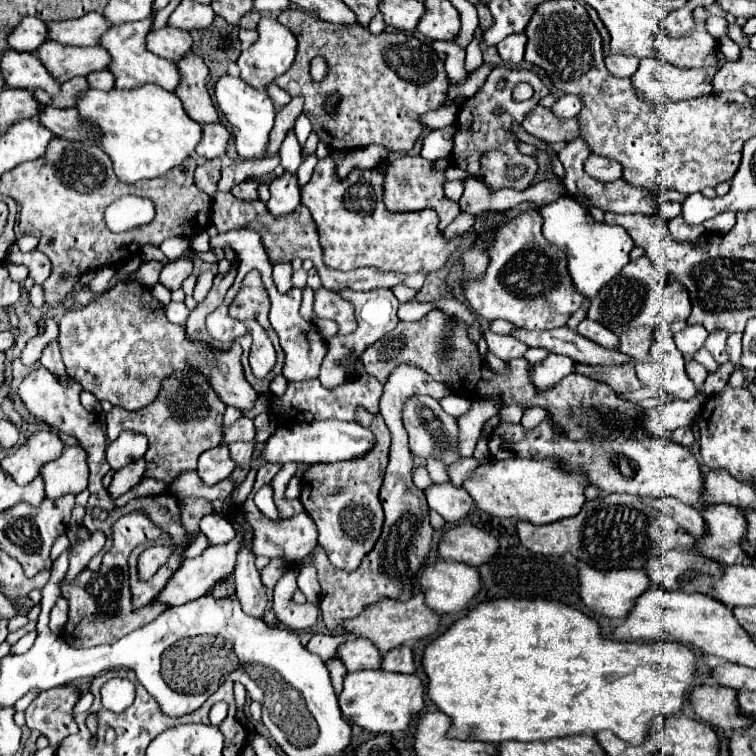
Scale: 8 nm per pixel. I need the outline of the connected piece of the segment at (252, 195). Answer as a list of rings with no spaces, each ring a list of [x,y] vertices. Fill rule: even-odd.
[[[246,179],[232,189],[232,195],[244,201],[254,201],[258,199],[258,185],[260,185],[260,179]]]

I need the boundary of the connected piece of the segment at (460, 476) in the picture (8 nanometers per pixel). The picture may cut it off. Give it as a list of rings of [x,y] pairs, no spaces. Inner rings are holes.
[[[466,457],[466,459],[460,459],[460,461],[452,463],[452,465],[448,465],[446,471],[448,471],[450,481],[452,481],[456,487],[462,487],[462,481],[466,479],[466,471],[470,473],[470,471],[476,469],[476,467],[478,467],[478,461],[476,461],[474,457]]]

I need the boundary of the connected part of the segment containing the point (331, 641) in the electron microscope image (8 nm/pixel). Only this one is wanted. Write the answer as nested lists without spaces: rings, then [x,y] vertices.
[[[318,633],[318,635],[314,635],[314,637],[308,641],[306,649],[308,649],[310,653],[316,653],[322,661],[326,661],[326,659],[336,657],[336,647],[338,647],[340,643],[344,643],[346,637],[348,637],[348,635],[324,635],[324,633]]]

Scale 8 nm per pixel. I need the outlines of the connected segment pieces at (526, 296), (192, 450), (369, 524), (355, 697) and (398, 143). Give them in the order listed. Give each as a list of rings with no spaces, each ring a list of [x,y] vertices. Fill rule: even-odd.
[[[529,208],[496,231],[484,279],[464,285],[466,301],[480,317],[486,317],[488,321],[506,319],[522,329],[556,329],[564,327],[570,315],[584,307],[586,299],[572,287],[566,257],[545,239],[542,224],[540,213]]]
[[[196,371],[178,373],[164,381],[158,399],[152,405],[138,411],[122,411],[122,407],[114,407],[106,415],[106,435],[110,441],[118,439],[122,431],[146,435],[150,439],[150,447],[146,453],[146,477],[156,477],[158,481],[170,483],[184,469],[196,469],[196,461],[206,449],[222,443],[220,425],[224,407],[226,405],[218,399],[208,381],[204,377],[196,377]],[[192,389],[196,393],[192,393]]]
[[[358,411],[354,415],[354,421],[374,433],[376,443],[372,451],[368,451],[368,455],[362,455],[362,459],[310,465],[302,475],[300,495],[306,513],[314,519],[318,527],[318,543],[326,549],[328,559],[344,571],[354,571],[360,565],[360,561],[372,551],[380,537],[384,513],[378,493],[384,481],[390,447],[390,431],[384,419],[380,419],[380,415]]]
[[[384,669],[354,671],[344,677],[344,687],[338,701],[346,721],[372,733],[398,733],[410,727],[414,717],[418,717],[424,709],[424,687],[416,675],[390,673]]]
[[[286,9],[278,15],[278,19],[282,25],[286,25],[292,31],[292,35],[296,35],[298,55],[292,63],[292,69],[288,69],[284,75],[278,75],[276,83],[290,97],[304,97],[304,115],[312,121],[312,131],[326,147],[336,151],[350,151],[356,147],[366,147],[376,143],[376,145],[384,145],[388,151],[410,151],[416,139],[420,137],[420,133],[424,131],[418,121],[420,115],[438,109],[440,105],[446,103],[448,75],[444,71],[444,63],[438,59],[438,55],[426,41],[414,37],[412,33],[384,29],[380,35],[372,35],[362,25],[328,23],[300,9]],[[314,57],[324,57],[330,69],[320,83],[314,83],[310,79],[310,61]],[[332,93],[338,93],[342,97],[336,117],[330,117],[324,109],[324,101]]]

